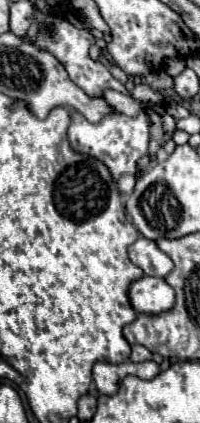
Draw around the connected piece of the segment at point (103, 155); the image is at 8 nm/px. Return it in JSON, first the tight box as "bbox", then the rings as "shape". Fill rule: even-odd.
{"bbox":[68,111,150,181],"shape":[[[72,111],[72,125],[68,129],[68,139],[76,153],[84,153],[102,161],[108,167],[114,181],[118,181],[126,173],[140,177],[142,171],[138,169],[138,161],[148,153],[150,117],[146,111],[140,111],[136,117],[126,117],[122,113],[108,113],[98,123],[90,123],[78,111]]]}

